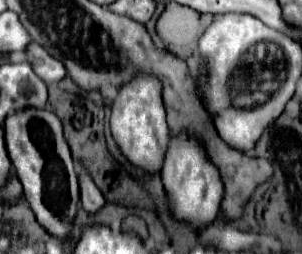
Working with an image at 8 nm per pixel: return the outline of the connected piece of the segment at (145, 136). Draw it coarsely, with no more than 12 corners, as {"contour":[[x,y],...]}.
{"contour":[[137,73],[117,89],[111,131],[123,155],[159,171],[169,127],[163,87]]}

